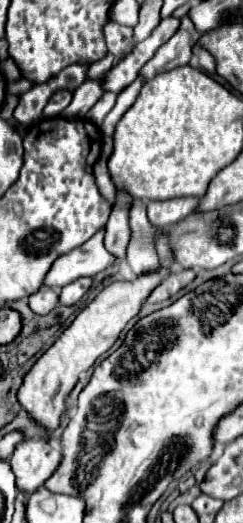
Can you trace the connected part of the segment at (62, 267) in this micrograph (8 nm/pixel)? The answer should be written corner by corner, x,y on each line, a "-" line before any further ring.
102,229
100,233
96,233
96,237
92,237
84,245
76,247
72,253
58,257
52,265
52,269
48,271
46,287
50,287
50,285
64,287
80,277
94,277
96,273
112,267
116,257
112,253
108,253
104,241
102,241
104,234
105,230

